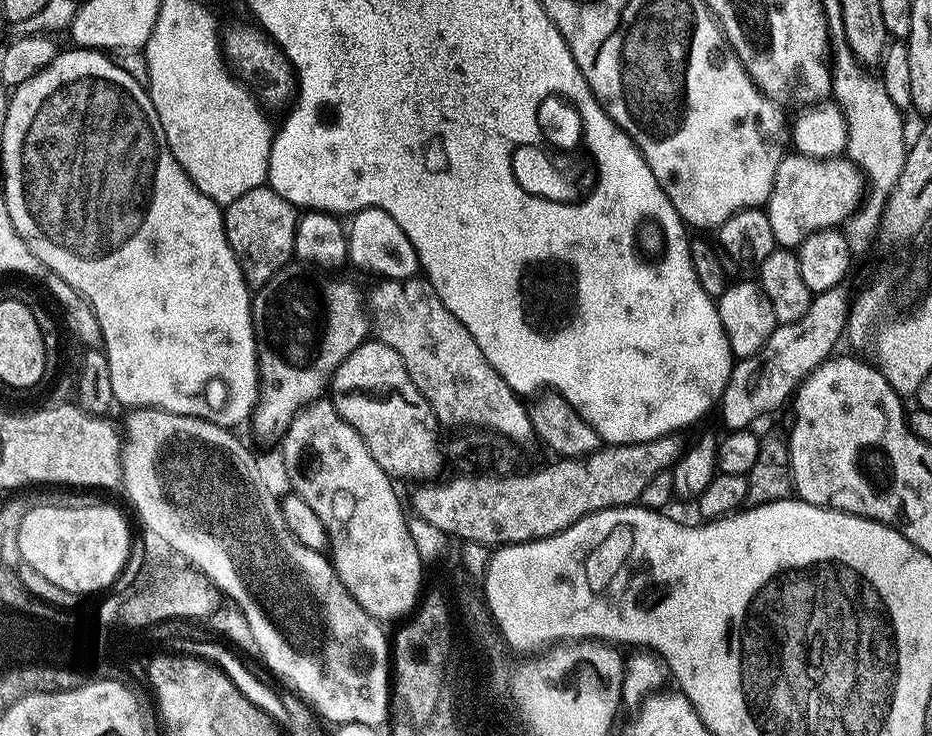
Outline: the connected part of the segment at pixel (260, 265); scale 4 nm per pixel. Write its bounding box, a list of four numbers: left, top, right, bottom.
[223,186,298,289]

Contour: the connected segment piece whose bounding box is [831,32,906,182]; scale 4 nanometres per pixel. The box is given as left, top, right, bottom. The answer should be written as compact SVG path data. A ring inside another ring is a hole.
M843 32L832 35L832 96L847 128L846 152L857 167L876 180L894 182L904 165L906 143L904 124L900 121L901 111L896 107L879 77L869 73L850 50Z

